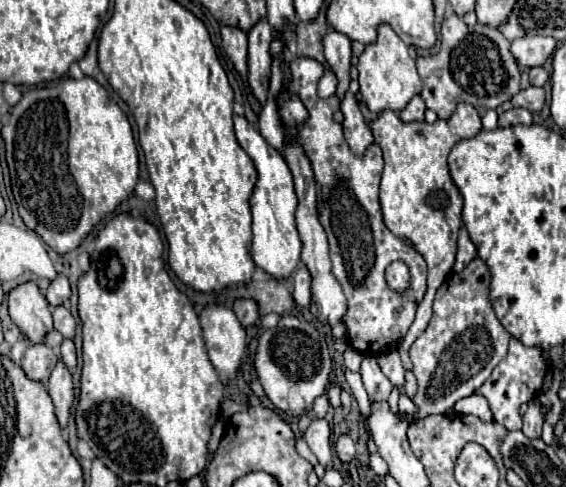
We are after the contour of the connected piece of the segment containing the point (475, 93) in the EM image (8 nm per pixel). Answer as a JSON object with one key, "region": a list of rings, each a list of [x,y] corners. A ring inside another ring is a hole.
{"region":[[[459,16],[445,18],[441,26],[441,50],[435,56],[417,58],[417,70],[425,84],[421,98],[429,110],[433,110],[441,120],[449,120],[459,102],[473,104],[479,114],[483,110],[497,108],[499,104],[511,100],[519,88],[519,68],[509,52],[509,40],[501,36],[499,30],[485,24],[475,24],[469,28]]]}

